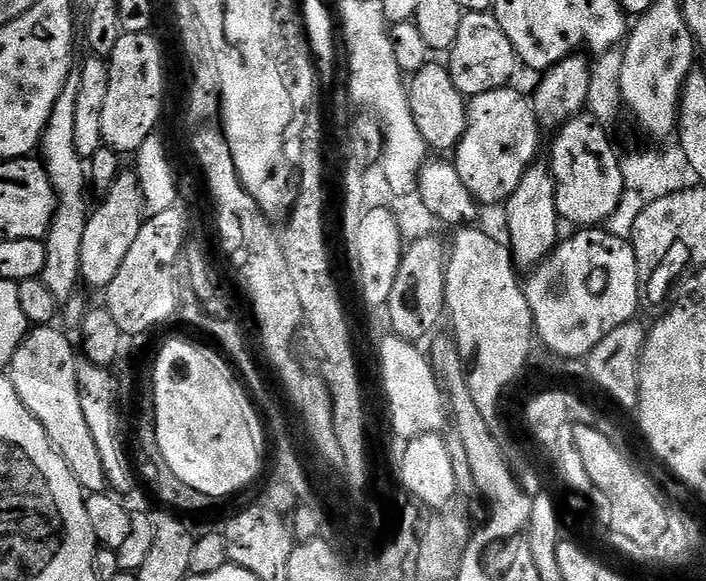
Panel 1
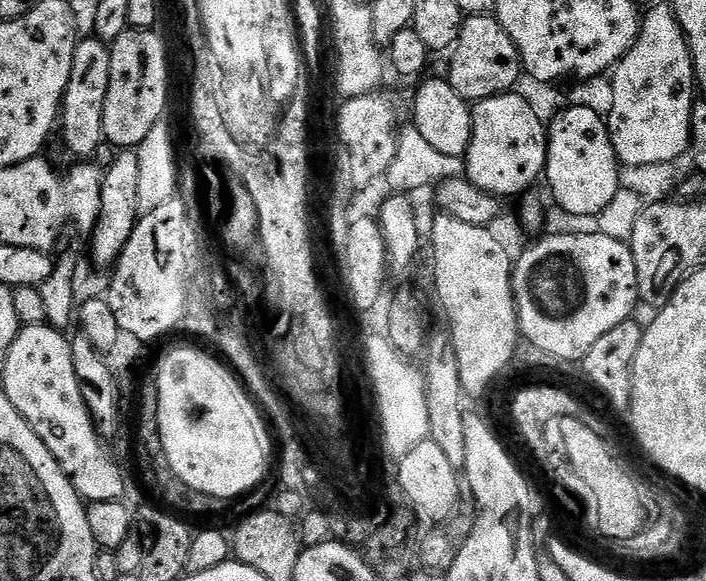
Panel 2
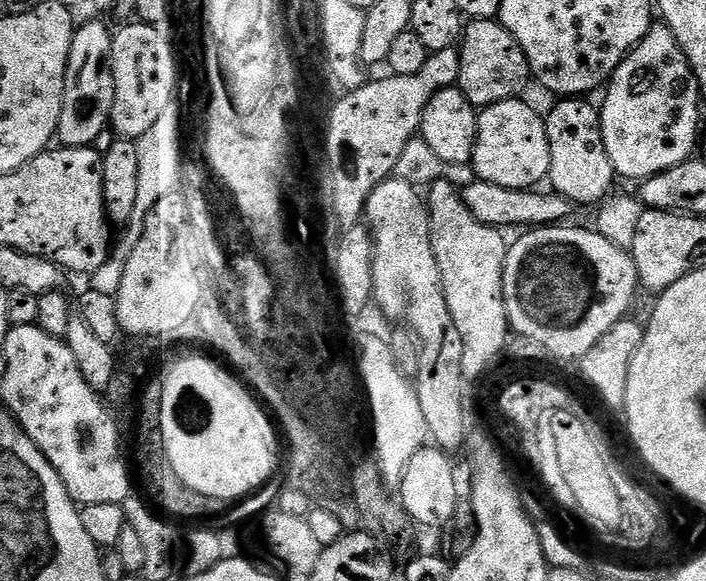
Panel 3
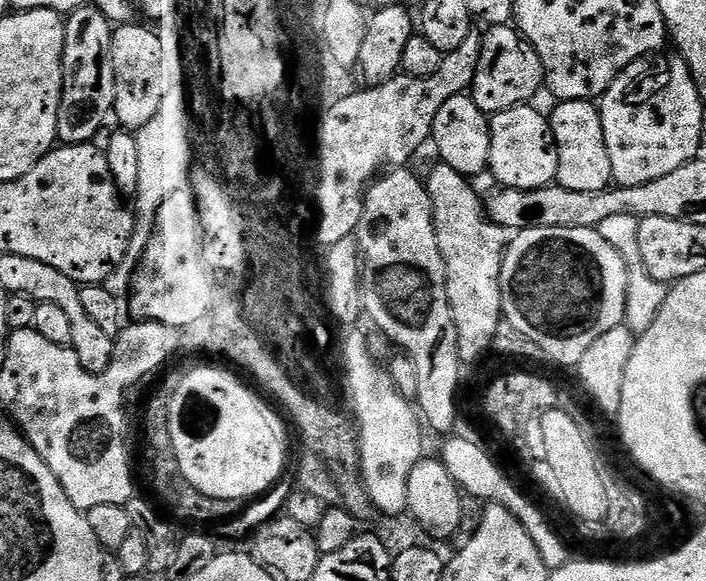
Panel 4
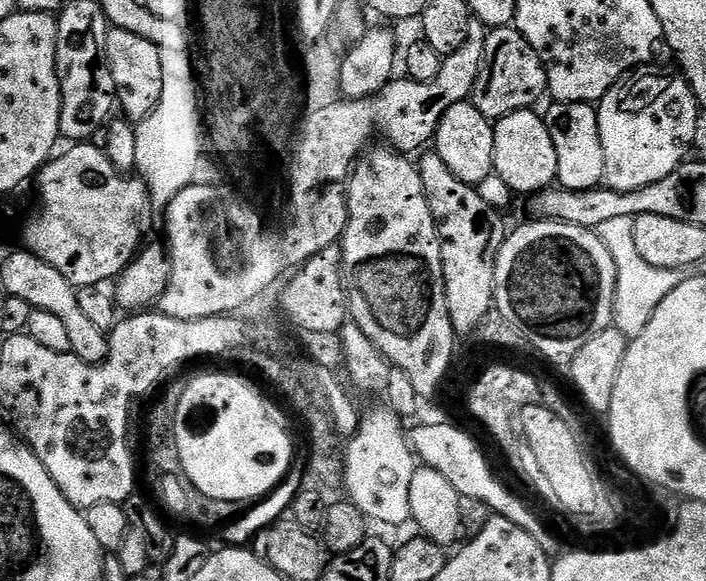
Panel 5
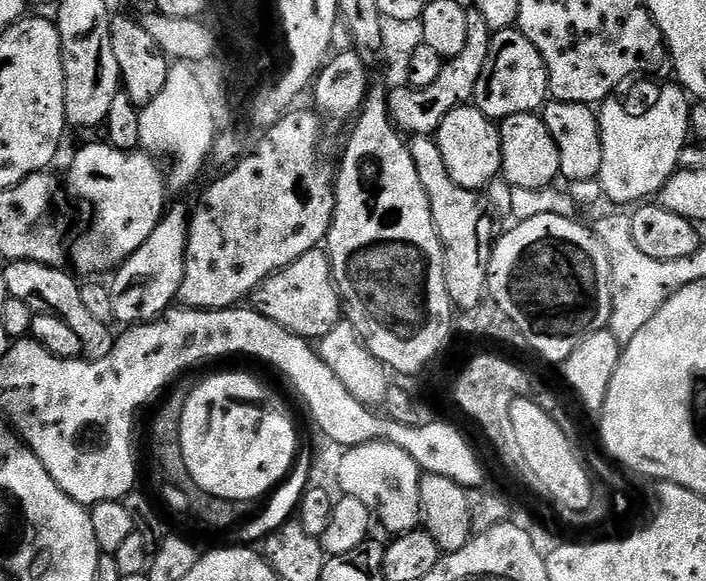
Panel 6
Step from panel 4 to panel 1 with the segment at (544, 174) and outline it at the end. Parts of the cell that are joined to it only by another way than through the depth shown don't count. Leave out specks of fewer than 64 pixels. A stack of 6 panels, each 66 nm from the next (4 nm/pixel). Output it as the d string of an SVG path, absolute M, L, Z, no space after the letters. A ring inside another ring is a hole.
M509 87L473 96L467 101L467 106L466 130L454 150L456 173L458 178L462 178L462 186L466 186L466 190L470 190L470 194L476 199L477 205L503 205L510 198L510 194L518 190L522 174L526 174L526 170L531 168L537 159L536 151L540 148L542 129L536 120L536 109L532 107L529 97L518 94Z

